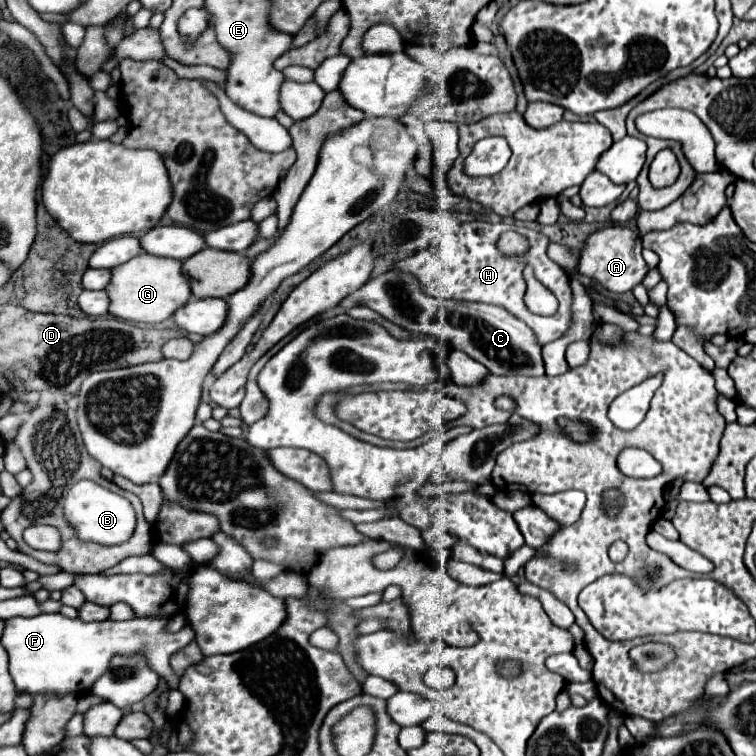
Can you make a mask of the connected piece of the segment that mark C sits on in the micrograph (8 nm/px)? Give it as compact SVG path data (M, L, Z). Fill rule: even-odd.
M395 269L381 273L369 279L363 287L359 287L351 295L347 295L339 305L321 313L319 319L345 313L345 309L355 305L365 305L407 331L427 333L435 335L441 341L449 341L451 347L483 363L493 375L541 377L545 373L541 361L541 347L527 323L523 323L521 319L517 319L513 313L509 313L505 307L499 305L453 301L453 299L441 303L441 299L429 297L411 273L401 273L401 271L397 273Z

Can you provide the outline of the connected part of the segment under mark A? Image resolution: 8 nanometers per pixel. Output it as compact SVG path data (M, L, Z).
M611 225L611 227L603 227L599 231L593 231L587 239L585 239L585 247L579 255L579 273L599 281L605 289L613 291L613 293L625 293L631 291L635 285L639 285L645 277L645 273L649 271L647 263L641 257L641 239L635 233L635 229L625 227L625 225Z

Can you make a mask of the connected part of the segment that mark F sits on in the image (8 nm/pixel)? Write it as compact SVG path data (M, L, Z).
M43 613L39 617L11 617L5 621L5 631L1 643L9 653L9 671L15 671L17 691L35 693L77 693L87 695L93 681L103 675L113 655L145 653L151 669L155 669L171 690L168 695L166 714L179 714L185 705L183 694L177 690L179 677L169 667L169 657L185 647L193 637L191 627L183 627L179 633L165 631L167 621L157 619L129 619L129 621L95 621L85 623L79 619L69 619L61 613Z

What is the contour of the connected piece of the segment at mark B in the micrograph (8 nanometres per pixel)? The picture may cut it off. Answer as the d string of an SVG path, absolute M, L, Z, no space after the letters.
M79 481L71 487L65 509L65 519L73 527L79 541L85 543L99 543L99 545L115 545L129 540L136 527L136 514L133 505L109 489L103 489L99 483L93 481Z

